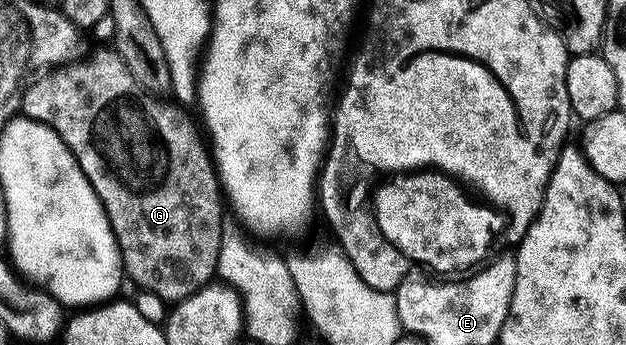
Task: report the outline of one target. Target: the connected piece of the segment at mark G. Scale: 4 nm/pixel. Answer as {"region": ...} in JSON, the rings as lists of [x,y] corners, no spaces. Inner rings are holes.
{"region":[[[111,47],[108,48],[94,53],[89,60],[76,58],[69,63],[53,67],[51,70],[40,74],[42,76],[38,77],[28,89],[26,89],[27,87],[23,89],[22,112],[23,115],[29,116],[32,120],[40,120],[43,124],[50,125],[76,156],[78,166],[82,166],[90,186],[94,186],[94,190],[104,207],[104,213],[108,216],[112,232],[116,235],[116,244],[120,248],[120,259],[127,279],[129,281],[132,279],[137,284],[135,286],[137,289],[150,294],[158,294],[158,298],[162,298],[165,302],[179,302],[185,300],[187,296],[193,296],[200,289],[207,288],[210,281],[216,276],[216,263],[218,262],[218,250],[220,249],[220,229],[222,227],[222,219],[220,220],[222,189],[218,183],[216,169],[212,163],[209,149],[198,131],[197,121],[195,124],[184,113],[187,111],[179,103],[171,102],[172,104],[167,104],[166,101],[159,100],[161,98],[159,95],[153,94],[147,88],[144,88],[138,78],[128,69],[126,61],[119,53]]]}

